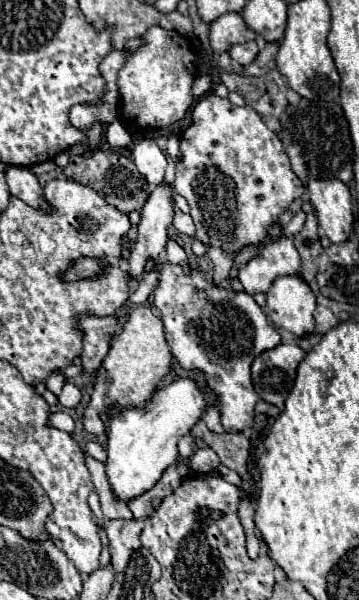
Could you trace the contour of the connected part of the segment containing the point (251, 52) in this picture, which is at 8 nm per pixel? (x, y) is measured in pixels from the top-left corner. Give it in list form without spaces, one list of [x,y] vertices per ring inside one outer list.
[[[246,42],[246,44],[236,44],[230,48],[230,58],[238,64],[238,66],[246,66],[250,64],[258,54],[258,44],[256,42]]]

